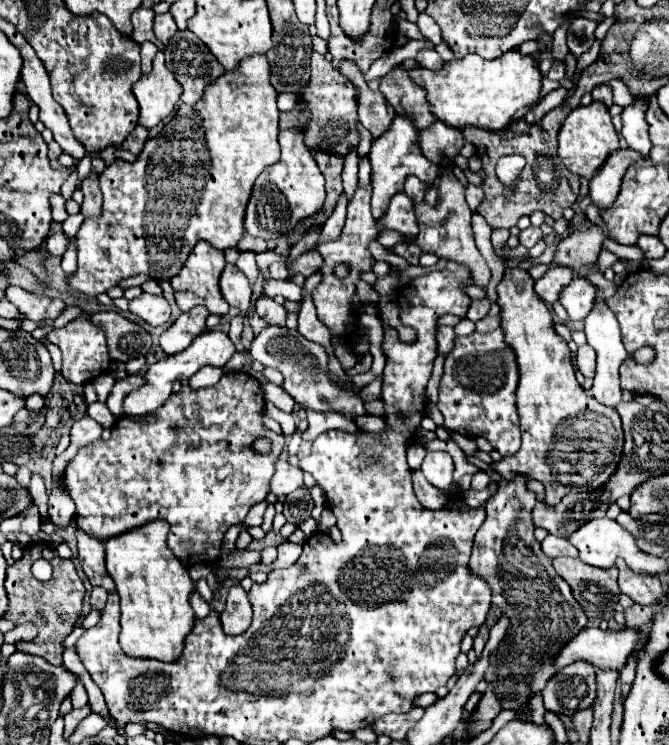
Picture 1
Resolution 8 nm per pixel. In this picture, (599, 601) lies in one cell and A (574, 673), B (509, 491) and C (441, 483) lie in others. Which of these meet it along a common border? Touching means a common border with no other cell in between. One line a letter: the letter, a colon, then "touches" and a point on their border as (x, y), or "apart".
A: apart
B: touches (569, 587)
C: apart

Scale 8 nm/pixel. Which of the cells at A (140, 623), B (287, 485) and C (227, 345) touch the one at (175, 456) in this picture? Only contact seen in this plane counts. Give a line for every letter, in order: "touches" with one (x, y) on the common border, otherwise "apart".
A: touches (167, 537)
B: touches (272, 475)
C: touches (149, 412)

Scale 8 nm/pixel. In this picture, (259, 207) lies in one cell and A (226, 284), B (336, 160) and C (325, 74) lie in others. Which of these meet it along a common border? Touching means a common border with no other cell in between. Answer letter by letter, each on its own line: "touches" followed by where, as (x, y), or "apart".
A: apart
B: touches (323, 178)
C: touches (305, 141)

